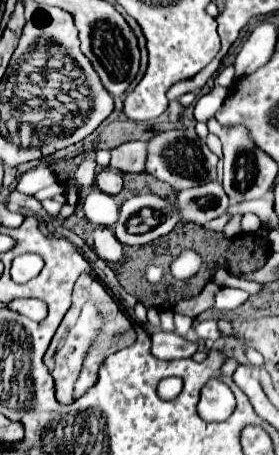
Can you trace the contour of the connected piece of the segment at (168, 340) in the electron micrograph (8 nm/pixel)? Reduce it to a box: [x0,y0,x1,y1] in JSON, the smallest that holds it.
[151,332,197,360]

